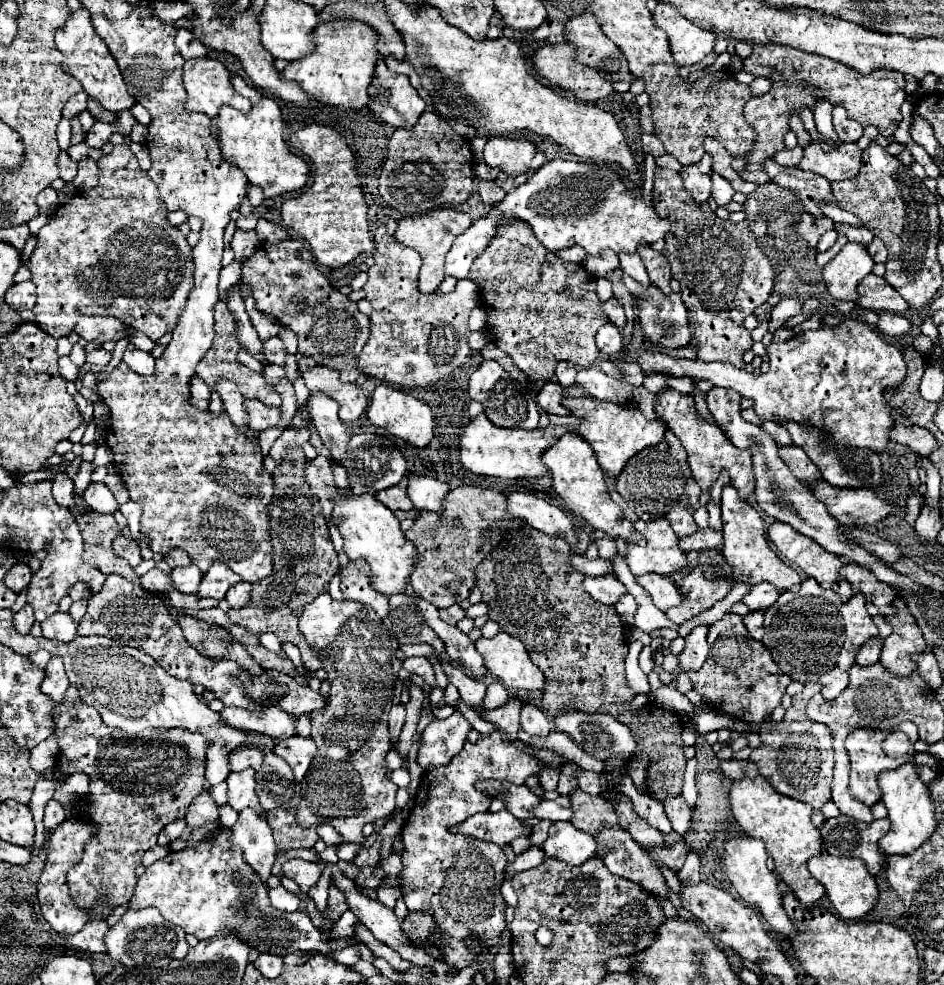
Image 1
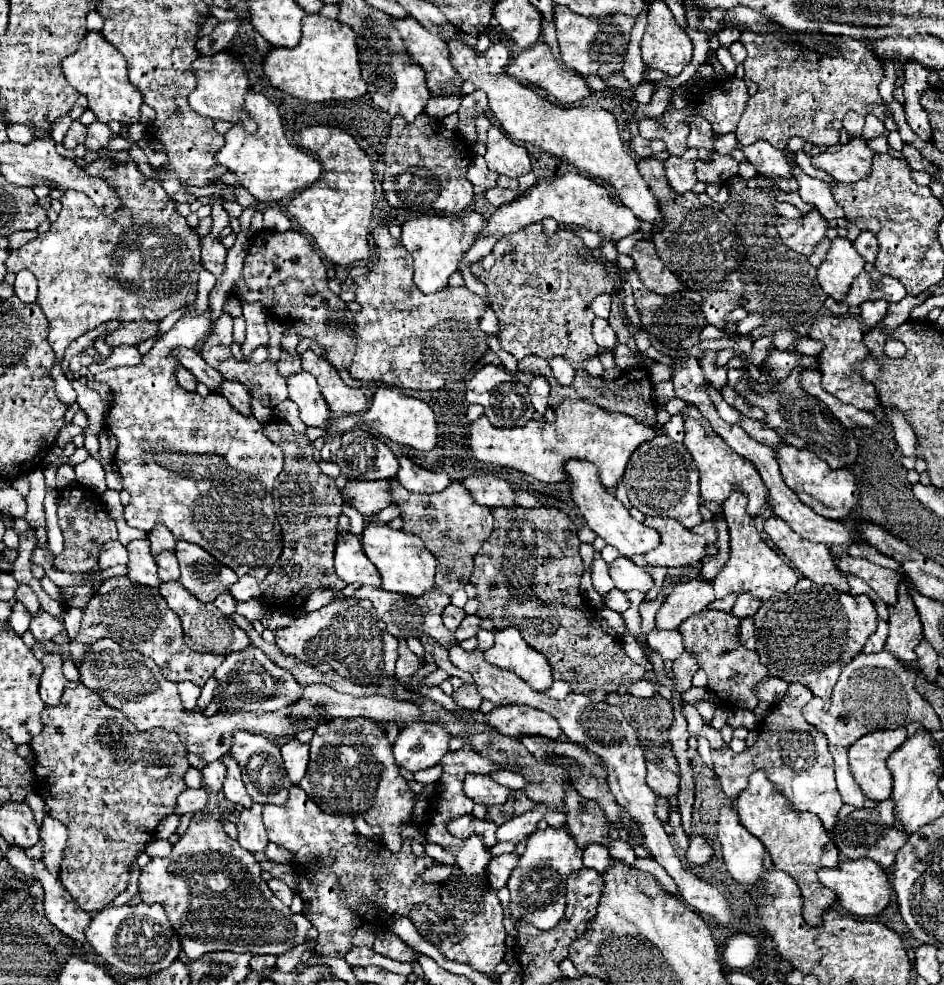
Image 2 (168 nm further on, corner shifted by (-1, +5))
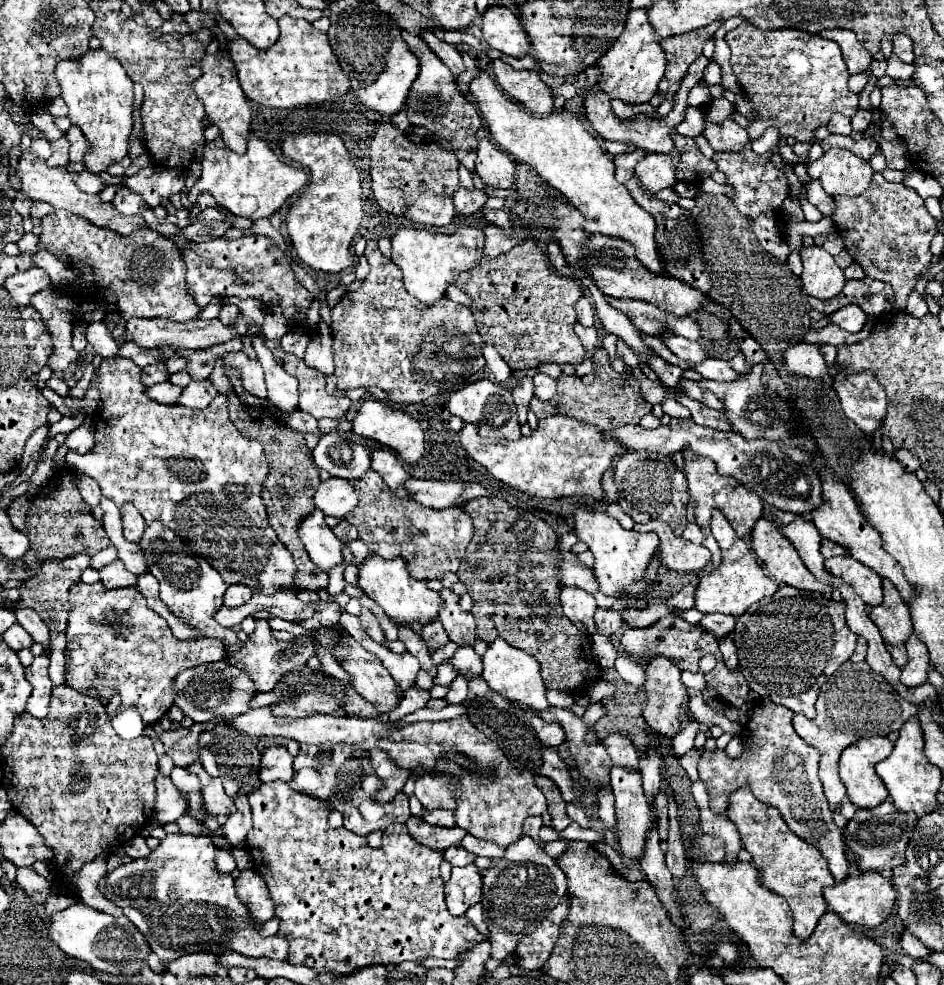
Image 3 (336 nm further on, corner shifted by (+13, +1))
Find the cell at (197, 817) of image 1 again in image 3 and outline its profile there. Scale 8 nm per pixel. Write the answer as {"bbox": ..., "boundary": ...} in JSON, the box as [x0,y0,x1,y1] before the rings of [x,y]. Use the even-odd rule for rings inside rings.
{"bbox":[156,774,186,824],"boundary":[[[156,774],[156,818],[162,824],[178,820],[186,812],[184,800],[180,800],[178,788],[172,784],[170,776]]]}

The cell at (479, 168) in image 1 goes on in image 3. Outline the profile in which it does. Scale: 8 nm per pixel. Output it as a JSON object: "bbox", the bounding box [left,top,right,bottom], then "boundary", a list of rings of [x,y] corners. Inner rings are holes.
{"bbox":[454,188,486,216],"boundary":[[[458,188],[456,196],[454,196],[454,208],[460,216],[470,216],[470,214],[478,214],[482,210],[486,202],[486,194],[484,190],[464,190],[464,188]]]}

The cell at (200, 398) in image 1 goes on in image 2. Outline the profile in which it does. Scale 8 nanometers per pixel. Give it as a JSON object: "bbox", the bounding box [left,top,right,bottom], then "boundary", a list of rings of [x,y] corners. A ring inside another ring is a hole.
{"bbox":[176,368,198,392],"boundary":[[[178,368],[176,370],[176,378],[178,378],[178,384],[186,390],[186,392],[196,392],[196,386],[198,386],[198,380],[192,376],[192,372],[190,370],[186,370],[186,368]]]}

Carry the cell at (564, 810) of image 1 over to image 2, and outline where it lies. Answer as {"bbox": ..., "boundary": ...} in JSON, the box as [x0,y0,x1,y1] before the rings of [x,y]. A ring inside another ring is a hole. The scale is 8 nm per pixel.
{"bbox":[498,802,548,842],"boundary":[[[536,802],[536,808],[524,812],[522,816],[514,816],[510,818],[506,824],[498,826],[498,842],[502,840],[514,840],[514,842],[520,842],[524,836],[532,834],[536,830],[536,824],[544,818],[548,806],[546,804],[538,804]]]}

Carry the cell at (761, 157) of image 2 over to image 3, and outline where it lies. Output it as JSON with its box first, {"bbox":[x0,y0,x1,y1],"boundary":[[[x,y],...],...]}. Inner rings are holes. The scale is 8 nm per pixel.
{"bbox":[702,118,750,152],"boundary":[[[732,118],[724,120],[724,124],[708,124],[706,120],[702,136],[718,152],[736,152],[750,144],[746,130],[740,128]]]}

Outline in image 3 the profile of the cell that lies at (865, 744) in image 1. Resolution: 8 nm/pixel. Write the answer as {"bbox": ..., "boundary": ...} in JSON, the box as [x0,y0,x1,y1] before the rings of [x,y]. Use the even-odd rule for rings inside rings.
{"bbox":[840,736,894,808],"boundary":[[[874,736],[874,738],[862,738],[862,740],[850,744],[842,752],[842,756],[840,756],[840,778],[846,784],[848,798],[850,798],[850,802],[854,806],[858,806],[858,808],[874,808],[874,806],[880,806],[888,798],[888,790],[886,790],[884,782],[878,778],[874,766],[876,766],[876,762],[888,758],[892,748],[894,748],[894,744],[888,738]]]}

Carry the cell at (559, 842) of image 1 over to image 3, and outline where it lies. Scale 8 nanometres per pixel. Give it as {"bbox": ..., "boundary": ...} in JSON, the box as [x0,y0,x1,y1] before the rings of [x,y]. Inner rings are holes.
{"bbox":[480,836,568,960],"boundary":[[[522,836],[516,844],[506,848],[504,858],[496,858],[492,862],[494,866],[482,870],[484,896],[480,904],[484,908],[484,922],[492,940],[490,956],[494,960],[504,960],[516,944],[524,936],[532,934],[548,912],[566,896],[568,882],[564,872],[556,866],[556,860],[544,854],[530,836]],[[490,922],[494,922],[494,928],[490,928]]]}

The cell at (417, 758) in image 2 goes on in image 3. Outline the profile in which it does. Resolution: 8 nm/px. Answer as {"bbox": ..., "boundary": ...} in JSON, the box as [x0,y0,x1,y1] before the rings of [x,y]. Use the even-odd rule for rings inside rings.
{"bbox":[368,748,410,804],"boundary":[[[378,748],[370,750],[368,754],[370,754],[370,764],[372,764],[376,776],[384,782],[384,788],[380,788],[380,792],[376,792],[376,800],[380,800],[380,804],[386,804],[388,800],[394,800],[394,796],[402,790],[402,786],[406,784],[406,780],[410,776],[410,770],[398,768]]]}

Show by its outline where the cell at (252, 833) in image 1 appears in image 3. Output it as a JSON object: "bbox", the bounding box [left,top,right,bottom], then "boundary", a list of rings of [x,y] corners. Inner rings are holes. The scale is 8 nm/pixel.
{"bbox":[222,794,252,848],"boundary":[[[238,794],[234,804],[236,804],[236,812],[232,816],[228,816],[228,820],[226,820],[226,824],[222,828],[224,828],[224,834],[226,834],[228,842],[234,848],[244,848],[246,834],[252,828],[250,804],[248,804],[248,798],[244,794]]]}

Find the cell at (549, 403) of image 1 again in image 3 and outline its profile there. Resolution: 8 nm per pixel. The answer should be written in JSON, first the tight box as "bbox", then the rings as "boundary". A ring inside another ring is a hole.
{"bbox":[512,374,534,424],"boundary":[[[528,374],[512,390],[512,398],[514,398],[516,410],[518,410],[518,424],[526,424],[526,414],[528,414],[532,396],[534,396],[534,384],[532,384],[532,376]]]}

